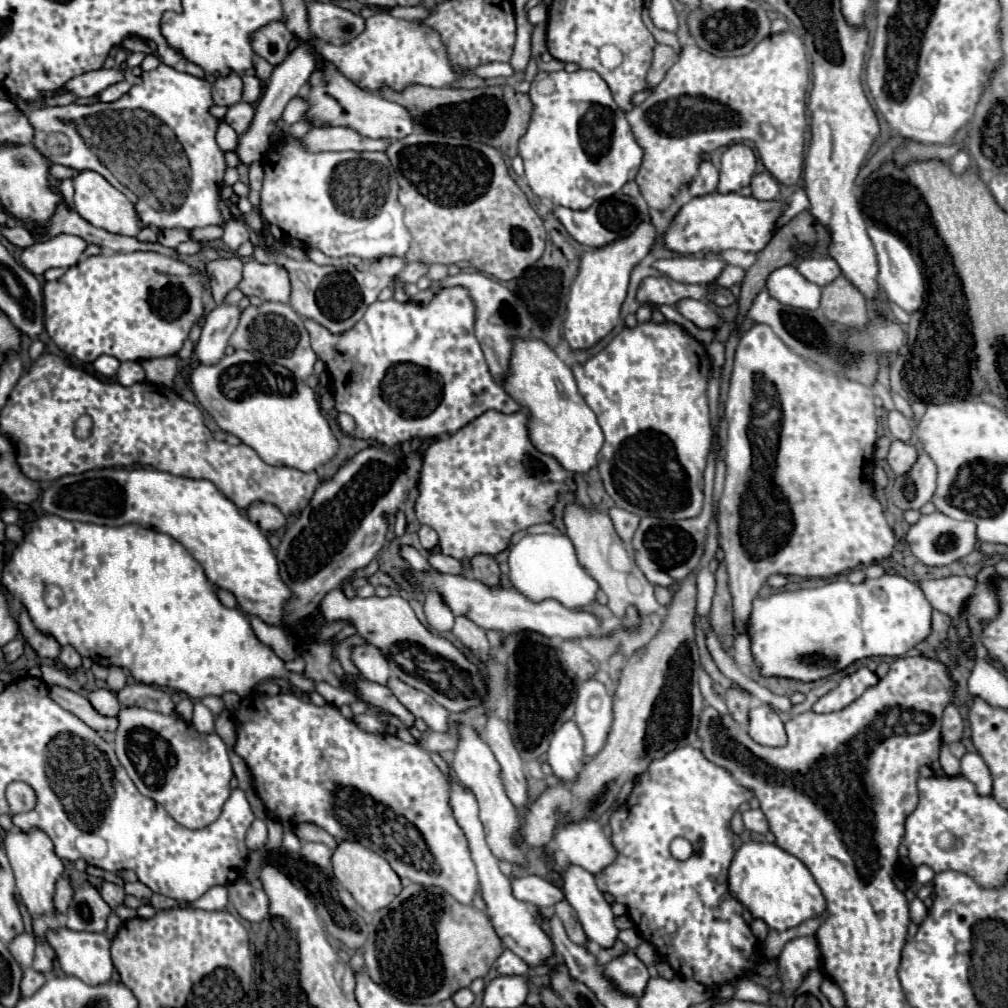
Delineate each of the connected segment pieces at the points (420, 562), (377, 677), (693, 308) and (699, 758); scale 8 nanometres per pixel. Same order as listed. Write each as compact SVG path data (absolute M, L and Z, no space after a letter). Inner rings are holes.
M401 546L399 554L409 562L409 566L415 570L415 572L423 572L423 570L429 570L429 562L425 560L425 556L413 548L413 546Z
M353 646L351 650L351 660L355 664L355 668L371 682L377 684L387 684L387 676L389 676L389 664L385 660L385 656L381 656L381 652L377 652L377 648L373 646Z
M685 298L675 304L675 310L683 314L687 320L697 324L699 328L717 328L719 326L719 316L701 300Z
M677 748L677 752L655 760L649 770L635 780L629 800L611 814L611 842L617 850L617 858L595 876L601 892L609 892L617 902L627 906L627 916L633 920L643 940L653 944L679 976L701 982L709 990L717 990L725 982L737 982L747 970L753 970L753 966L761 962L759 942L743 920L743 906L731 898L727 890L727 870L733 860L729 822L735 810L751 798L753 792L743 788L729 770L707 760L701 748ZM677 836L687 838L695 850L685 862L675 860L669 852L669 844Z

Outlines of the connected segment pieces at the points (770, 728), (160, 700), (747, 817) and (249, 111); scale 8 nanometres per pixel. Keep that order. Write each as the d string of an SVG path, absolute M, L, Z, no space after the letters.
M767 704L751 708L747 732L757 744L763 744L763 746L785 746L787 744L783 722L779 714Z
M129 684L117 692L117 700L125 708L139 706L139 708L161 712L161 714L175 712L175 704L173 704L169 692L165 692L157 686L149 686L149 684Z
M747 810L743 812L743 824L747 830L767 834L769 832L769 822L761 810Z
M237 102L237 104L229 106L229 110L227 110L227 114L225 114L223 120L225 120L237 134L243 134L243 132L249 128L253 116L255 116L255 110L251 108L251 104L247 104L247 102Z

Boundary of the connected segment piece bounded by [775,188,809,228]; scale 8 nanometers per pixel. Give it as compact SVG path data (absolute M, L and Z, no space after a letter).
M799 188L793 196L791 196L791 200L789 200L789 204L787 204L787 208L783 210L783 214L779 216L779 220L775 222L775 228L781 228L781 226L785 226L793 216L797 216L799 212L803 212L803 210L807 210L809 208L809 198L807 198L807 192L805 192L805 188Z

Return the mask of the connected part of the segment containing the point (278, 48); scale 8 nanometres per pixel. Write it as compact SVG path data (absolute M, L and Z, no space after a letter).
M269 22L263 28L253 32L251 46L261 58L277 66L285 60L291 40L293 40L293 34L287 30L283 22Z

